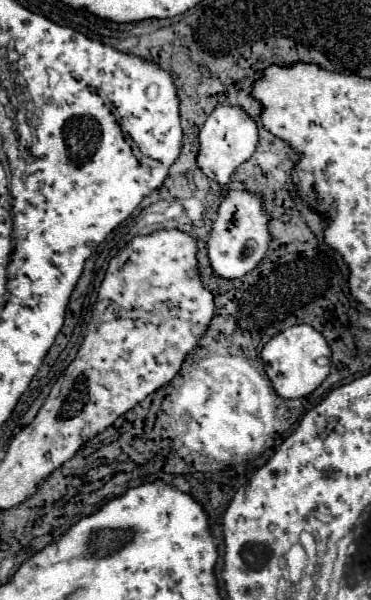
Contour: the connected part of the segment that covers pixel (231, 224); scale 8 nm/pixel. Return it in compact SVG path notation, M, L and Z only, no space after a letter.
M235 191L229 203L219 205L219 217L213 223L211 237L207 241L209 251L209 263L217 277L221 279L239 279L251 269L257 267L257 263L263 259L267 245L271 241L269 235L269 217L261 209L261 197L245 191Z

